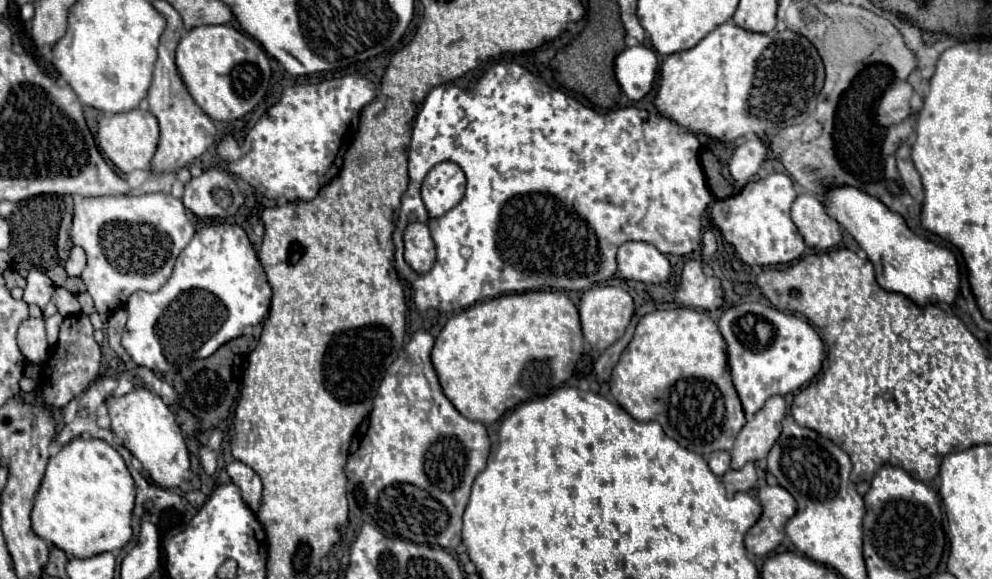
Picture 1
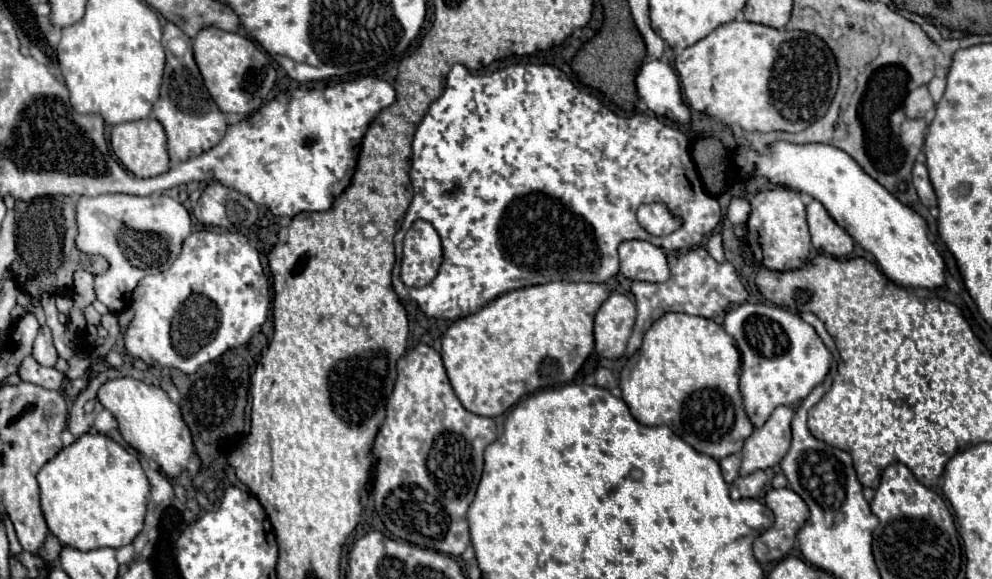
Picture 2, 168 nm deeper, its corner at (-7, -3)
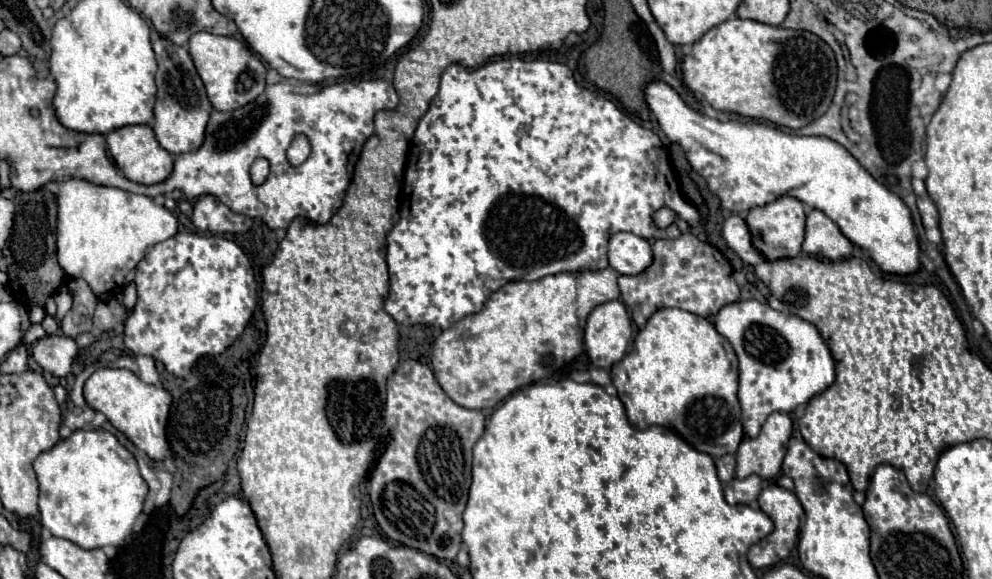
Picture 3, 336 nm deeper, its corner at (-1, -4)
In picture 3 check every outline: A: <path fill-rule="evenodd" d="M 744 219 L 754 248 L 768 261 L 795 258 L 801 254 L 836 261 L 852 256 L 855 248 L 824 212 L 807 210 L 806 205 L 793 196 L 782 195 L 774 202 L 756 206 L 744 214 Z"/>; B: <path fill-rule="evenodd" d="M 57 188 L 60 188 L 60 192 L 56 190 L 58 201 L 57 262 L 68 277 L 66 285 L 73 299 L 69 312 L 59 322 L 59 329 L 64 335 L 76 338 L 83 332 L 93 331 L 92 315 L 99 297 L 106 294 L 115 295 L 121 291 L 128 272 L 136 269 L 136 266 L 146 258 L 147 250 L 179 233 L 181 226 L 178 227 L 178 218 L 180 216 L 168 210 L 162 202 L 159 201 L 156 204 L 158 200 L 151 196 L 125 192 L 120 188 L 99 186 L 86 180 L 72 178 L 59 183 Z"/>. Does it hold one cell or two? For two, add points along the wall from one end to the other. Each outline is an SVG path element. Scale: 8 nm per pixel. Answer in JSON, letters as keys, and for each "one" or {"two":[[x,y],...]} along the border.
{"A":{"two":[[806,209],[804,238],[800,250],[802,253]]},"B":{"two":[[68,278],[83,279],[98,297]]}}

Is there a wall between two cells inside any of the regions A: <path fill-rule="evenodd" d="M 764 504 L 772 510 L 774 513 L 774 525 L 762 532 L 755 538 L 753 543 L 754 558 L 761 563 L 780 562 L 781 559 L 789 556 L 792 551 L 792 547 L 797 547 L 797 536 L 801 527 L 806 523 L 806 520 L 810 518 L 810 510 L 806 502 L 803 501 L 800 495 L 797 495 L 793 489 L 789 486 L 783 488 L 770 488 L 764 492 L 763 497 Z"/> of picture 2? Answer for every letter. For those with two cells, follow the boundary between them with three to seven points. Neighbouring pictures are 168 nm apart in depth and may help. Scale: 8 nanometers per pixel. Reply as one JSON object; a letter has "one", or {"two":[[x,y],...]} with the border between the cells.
{"A":"one"}

